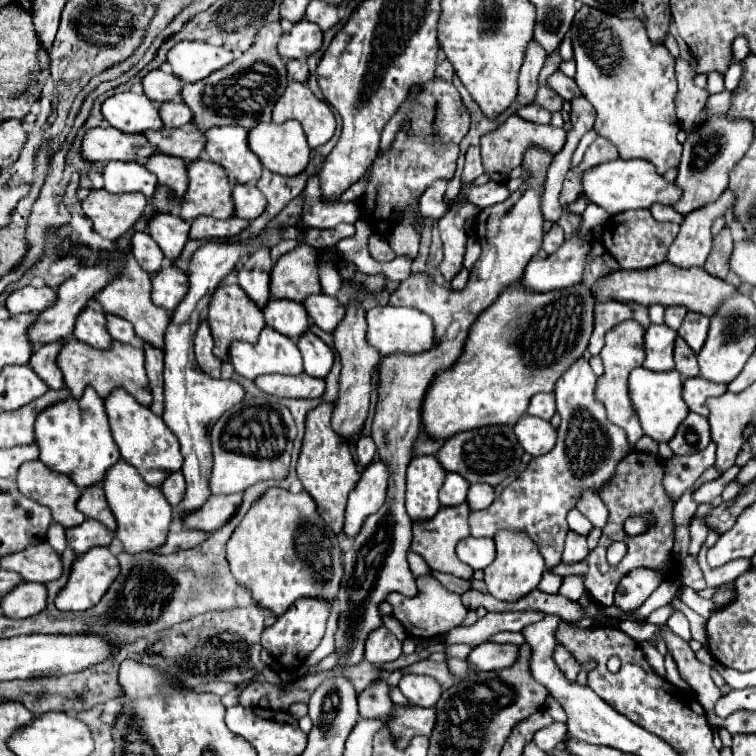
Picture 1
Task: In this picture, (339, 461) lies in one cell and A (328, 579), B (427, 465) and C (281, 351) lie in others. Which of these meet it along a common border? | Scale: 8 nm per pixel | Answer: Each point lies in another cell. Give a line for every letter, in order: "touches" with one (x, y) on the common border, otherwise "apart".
A: touches (319, 513)
B: apart
C: apart

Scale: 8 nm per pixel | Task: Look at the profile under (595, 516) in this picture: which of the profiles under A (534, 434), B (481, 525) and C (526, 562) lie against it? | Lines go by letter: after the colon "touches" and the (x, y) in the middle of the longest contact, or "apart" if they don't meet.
A: apart
B: touches (585, 491)
C: apart

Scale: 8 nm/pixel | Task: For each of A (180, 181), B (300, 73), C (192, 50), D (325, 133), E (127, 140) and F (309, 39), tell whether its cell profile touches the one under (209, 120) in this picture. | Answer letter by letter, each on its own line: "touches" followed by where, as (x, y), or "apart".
A: apart
B: touches (286, 71)
C: touches (210, 74)
D: touches (277, 101)
E: apart
F: touches (277, 47)

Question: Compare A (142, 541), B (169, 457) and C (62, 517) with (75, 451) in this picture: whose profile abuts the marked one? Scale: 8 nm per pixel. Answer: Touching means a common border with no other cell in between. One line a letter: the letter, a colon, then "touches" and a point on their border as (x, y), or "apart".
A: touches (109, 469)
B: touches (110, 429)
C: touches (62, 473)

